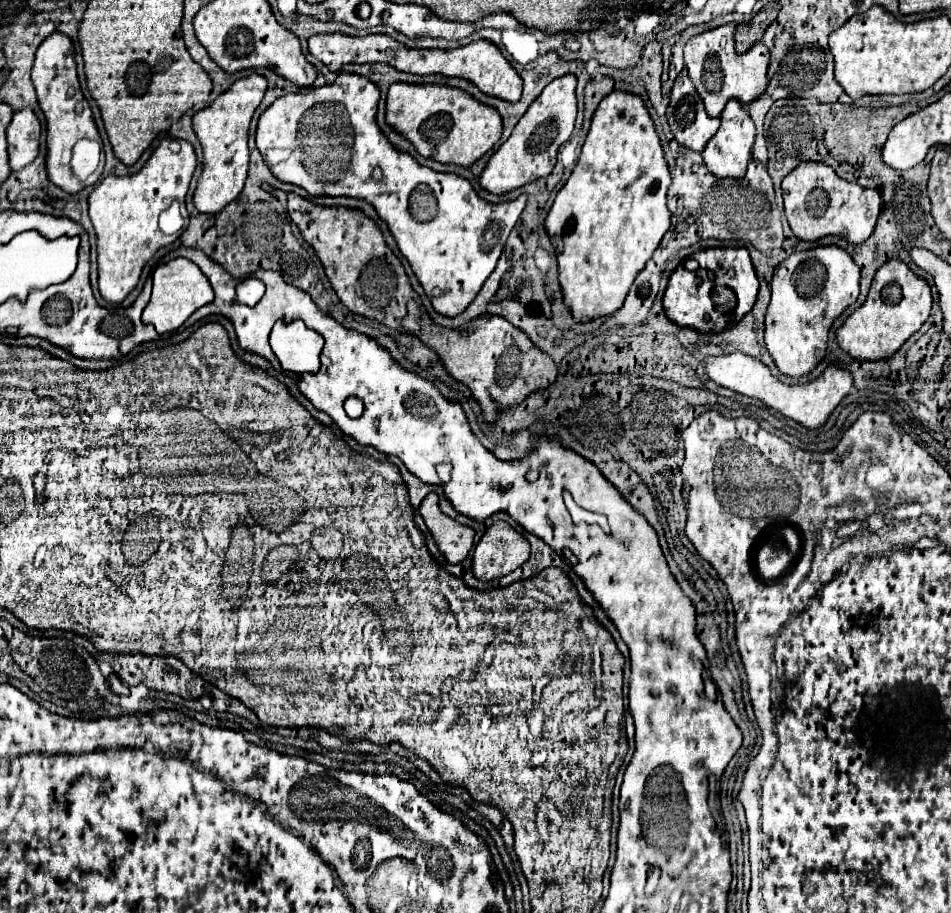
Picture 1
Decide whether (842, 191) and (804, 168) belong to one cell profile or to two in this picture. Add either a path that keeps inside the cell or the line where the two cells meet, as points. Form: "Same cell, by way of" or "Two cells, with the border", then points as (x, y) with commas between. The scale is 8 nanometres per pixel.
Same cell, by way of (834, 180)

